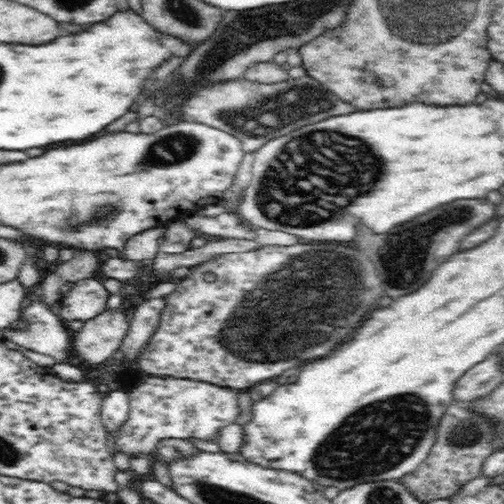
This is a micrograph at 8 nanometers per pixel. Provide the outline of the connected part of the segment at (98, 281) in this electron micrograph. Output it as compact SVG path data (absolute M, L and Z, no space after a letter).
M99 275L84 278L76 281L70 292L60 296L55 311L73 329L90 322L108 309L108 299L111 296Z

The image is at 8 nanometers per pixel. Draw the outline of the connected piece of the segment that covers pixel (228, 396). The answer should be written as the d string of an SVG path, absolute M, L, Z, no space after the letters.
M148 376L129 396L130 412L118 428L115 443L128 458L144 456L148 460L159 458L158 443L169 438L180 440L218 440L218 432L234 424L240 416L238 392L190 378Z

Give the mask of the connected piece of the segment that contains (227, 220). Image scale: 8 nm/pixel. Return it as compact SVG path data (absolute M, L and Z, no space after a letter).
M196 212L191 216L184 217L184 223L191 229L204 233L204 235L218 236L222 239L245 238L252 240L256 234L256 229L246 228L238 220L236 212L224 212L215 217L202 217Z

